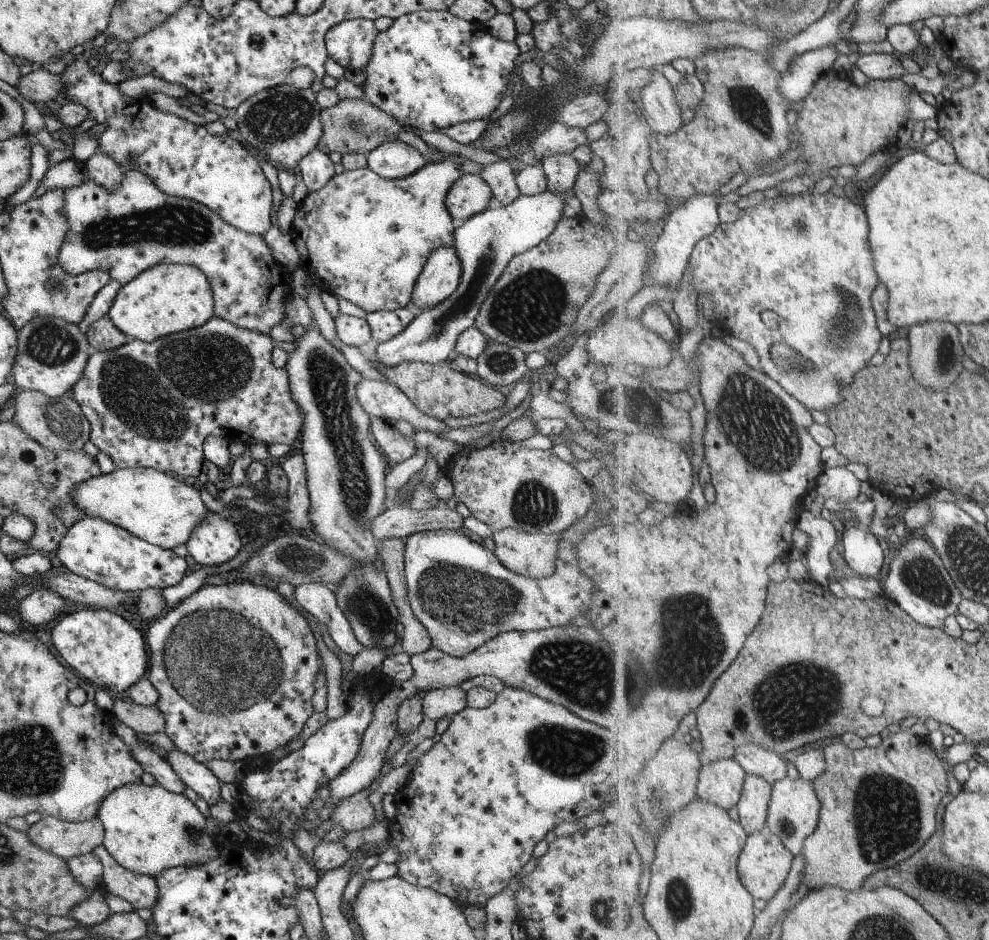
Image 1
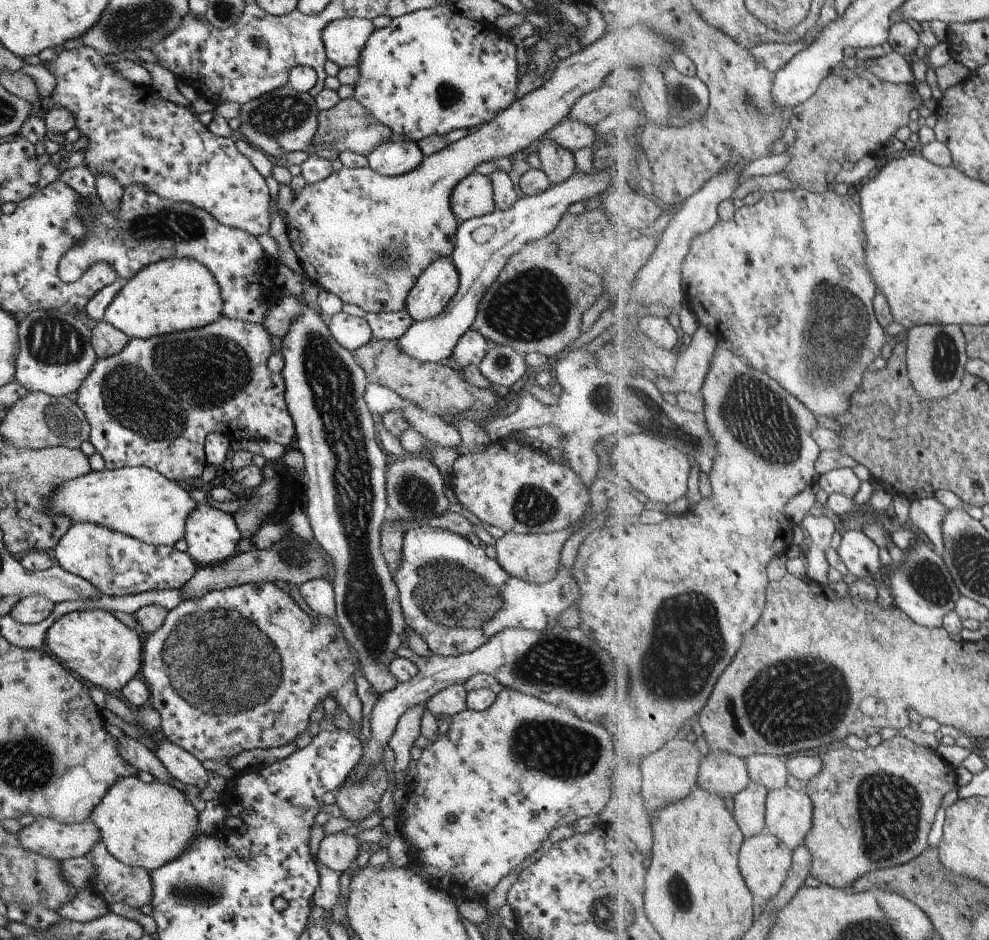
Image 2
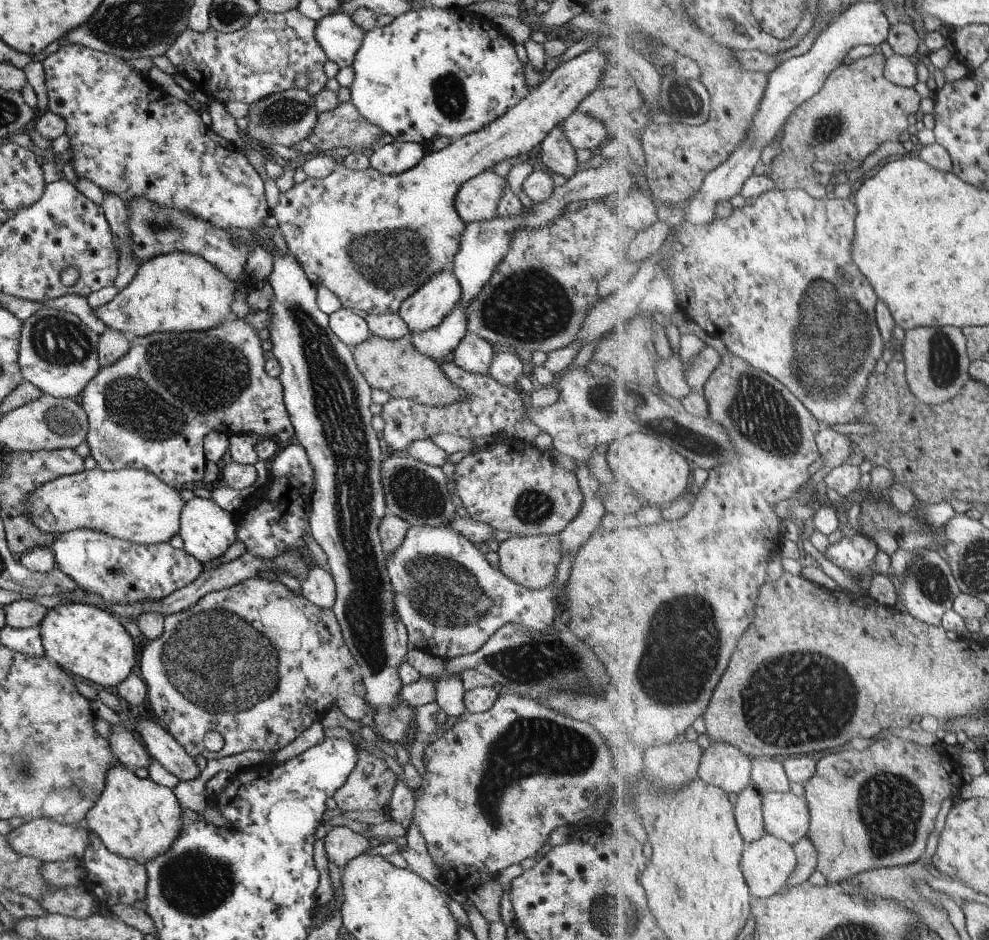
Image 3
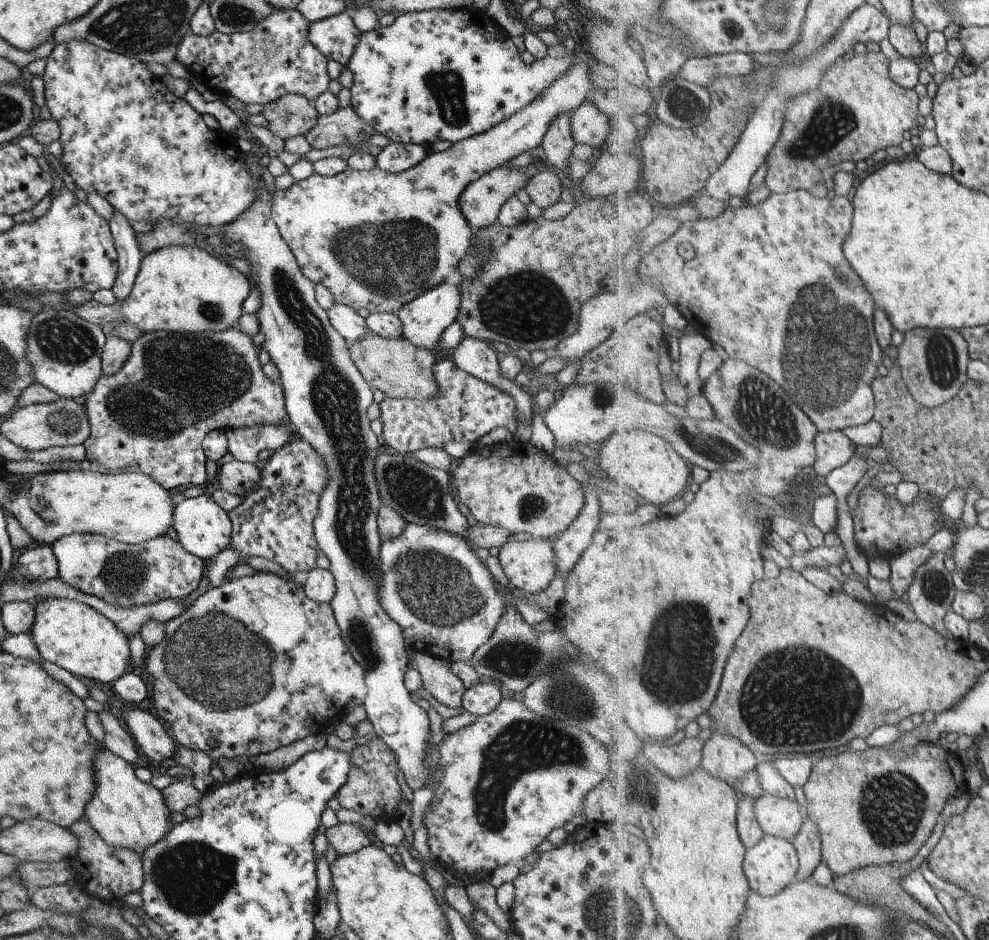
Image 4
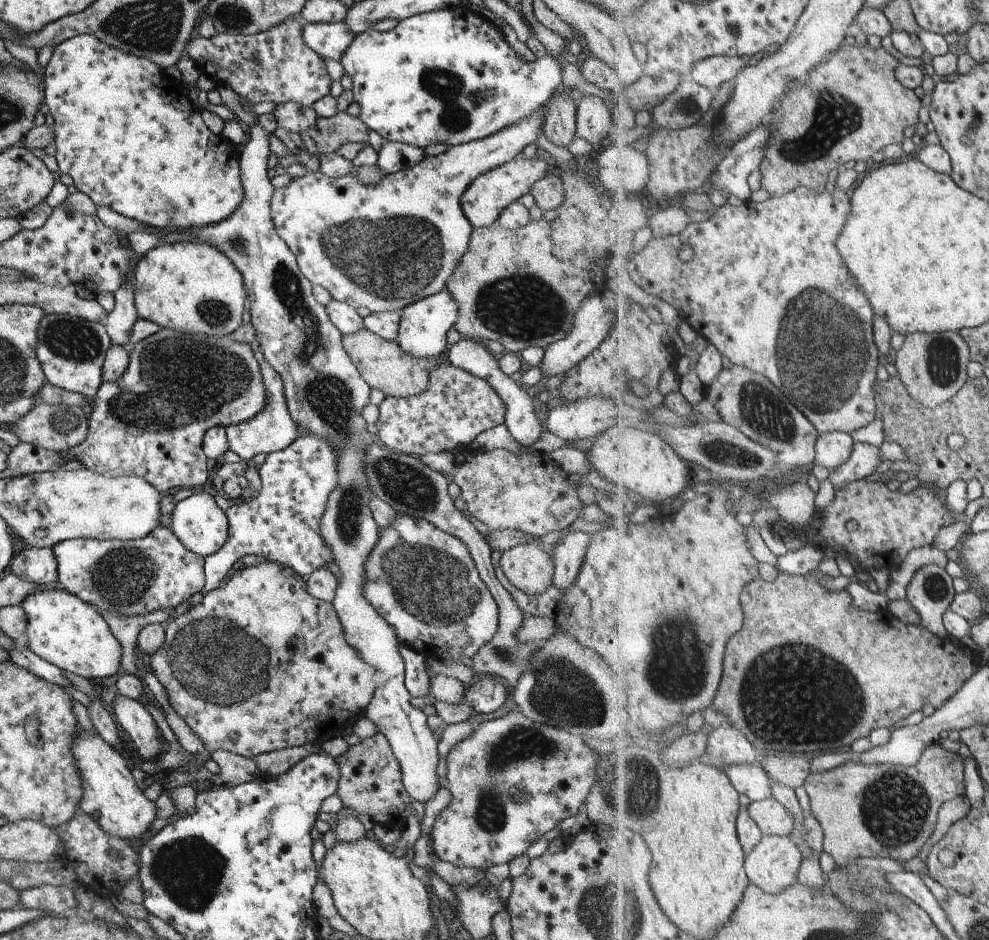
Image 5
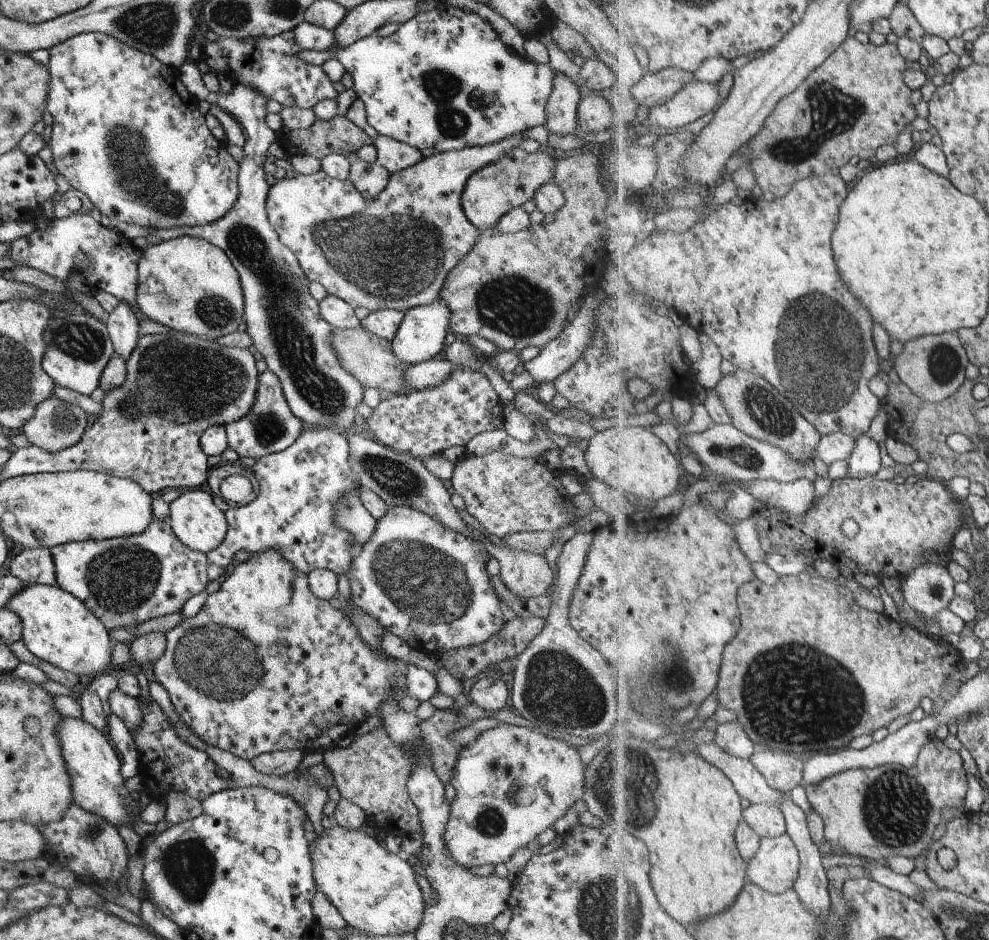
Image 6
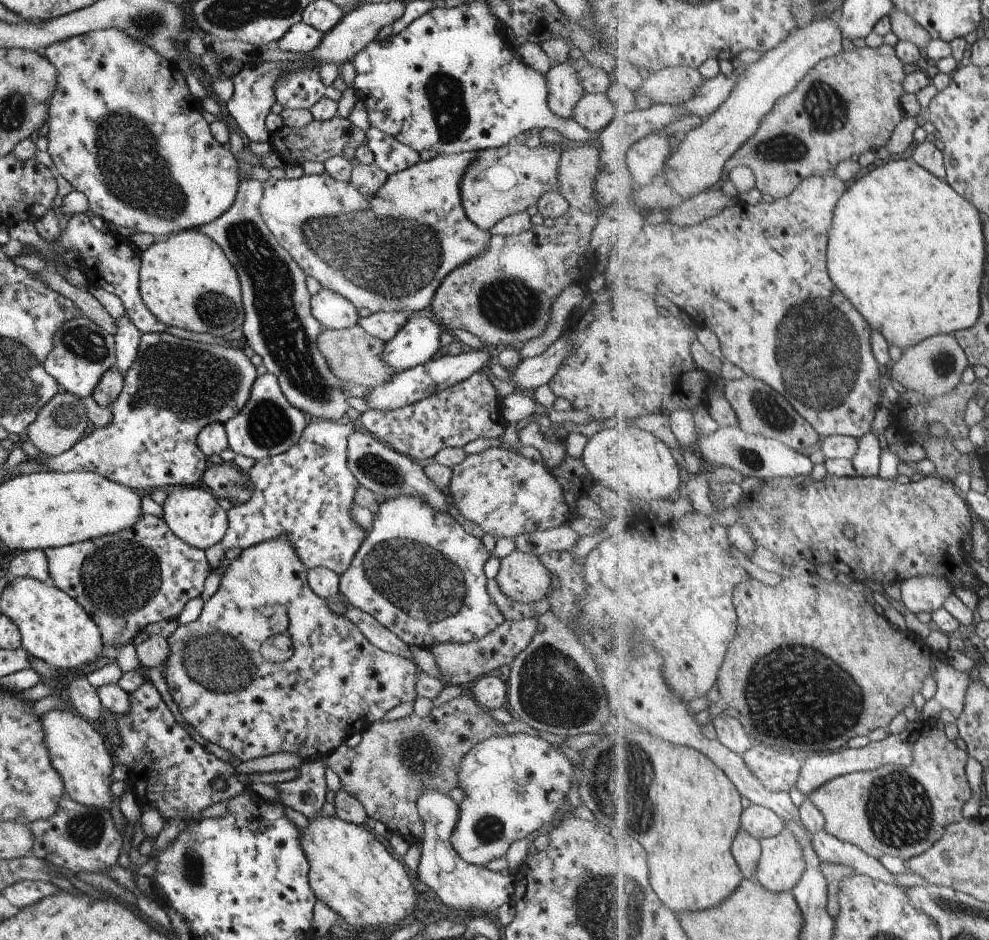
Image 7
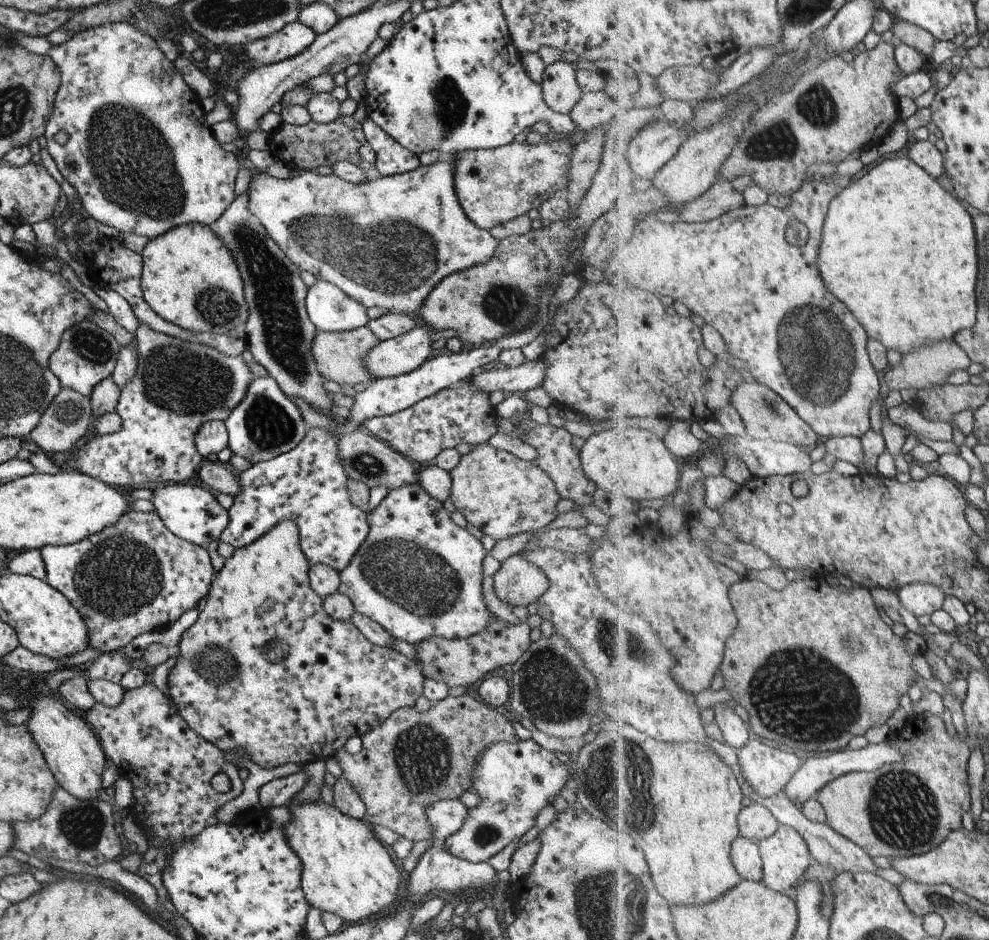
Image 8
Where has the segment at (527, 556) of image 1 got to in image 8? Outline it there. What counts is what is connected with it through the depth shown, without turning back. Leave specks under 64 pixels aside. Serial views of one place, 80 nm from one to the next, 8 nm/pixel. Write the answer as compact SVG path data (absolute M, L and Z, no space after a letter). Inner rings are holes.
M515 554L501 562L492 576L495 596L511 606L532 608L539 596L548 590L548 581L537 566L527 562L521 554Z

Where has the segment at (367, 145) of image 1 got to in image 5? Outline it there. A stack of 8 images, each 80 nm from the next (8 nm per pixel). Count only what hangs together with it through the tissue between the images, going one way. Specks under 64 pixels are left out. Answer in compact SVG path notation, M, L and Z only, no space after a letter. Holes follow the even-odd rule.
M336 112L331 117L318 117L314 126L300 134L303 149L312 154L327 155L343 144L368 143L367 126L359 118L344 112Z

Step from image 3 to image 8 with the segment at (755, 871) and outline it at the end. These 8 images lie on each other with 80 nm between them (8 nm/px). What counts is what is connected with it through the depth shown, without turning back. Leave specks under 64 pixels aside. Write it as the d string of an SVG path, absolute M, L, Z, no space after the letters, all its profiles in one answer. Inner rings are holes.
M781 825L770 838L759 843L762 855L762 883L775 892L796 888L799 878L814 861L806 839L791 826Z

